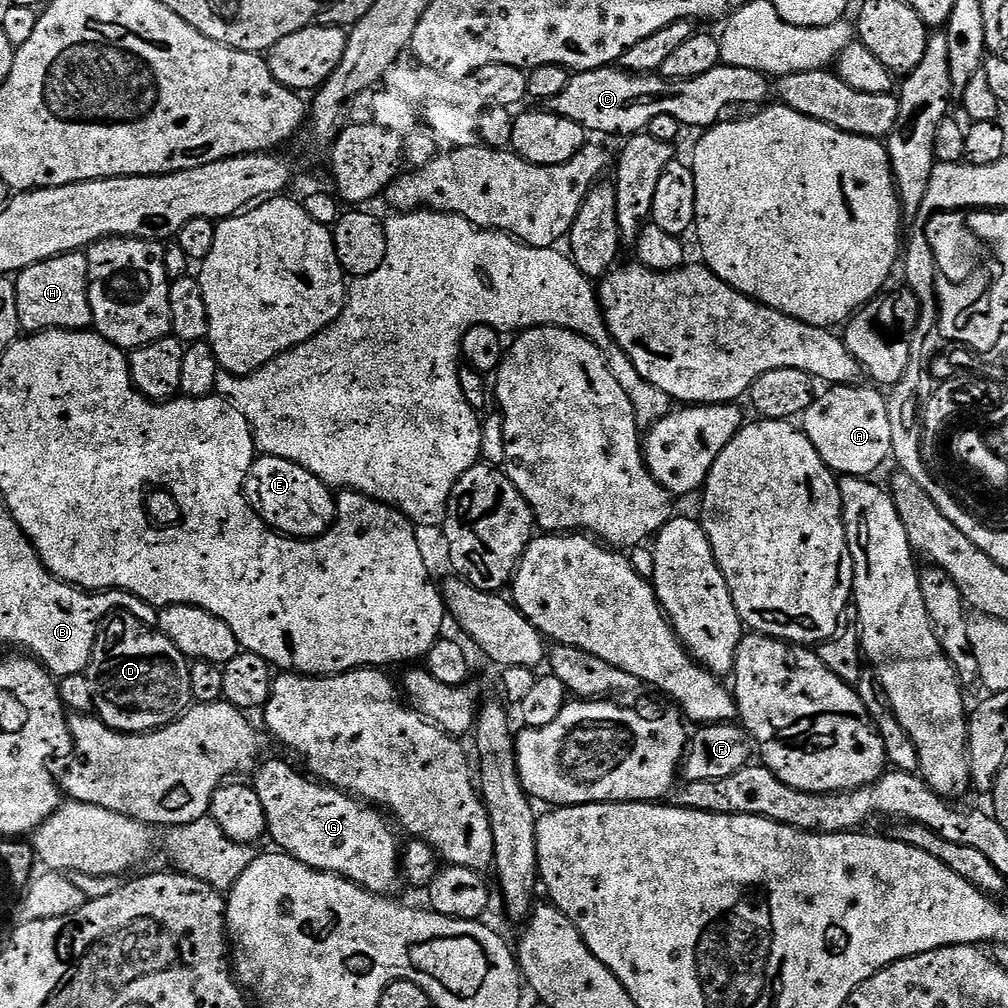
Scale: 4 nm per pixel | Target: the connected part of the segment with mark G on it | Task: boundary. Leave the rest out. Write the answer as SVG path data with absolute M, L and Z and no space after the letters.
M265 759L255 769L254 787L262 798L262 810L266 810L267 835L277 849L293 856L298 862L319 872L332 872L335 876L354 882L359 888L377 894L392 894L396 883L402 880L402 840L396 837L393 821L381 809L350 796L339 788L329 788L307 775L299 776L284 760Z

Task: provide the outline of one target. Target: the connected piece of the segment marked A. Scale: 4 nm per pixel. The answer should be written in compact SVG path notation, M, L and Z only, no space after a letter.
M829 387L824 390L828 392L821 396L819 393L813 399L802 417L802 431L810 438L814 450L818 450L822 462L840 476L871 477L871 472L889 463L892 454L890 410L885 393L868 387Z

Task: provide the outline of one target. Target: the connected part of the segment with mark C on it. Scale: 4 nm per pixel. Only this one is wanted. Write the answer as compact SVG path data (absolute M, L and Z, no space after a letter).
M721 63L714 70L706 70L706 74L698 74L698 78L689 80L665 80L659 74L637 74L609 66L569 75L562 94L547 101L546 108L562 118L570 118L570 122L578 122L585 133L601 132L604 136L627 138L643 133L658 114L678 118L685 129L707 130L735 104L763 105L768 92L770 96L769 77L742 66Z

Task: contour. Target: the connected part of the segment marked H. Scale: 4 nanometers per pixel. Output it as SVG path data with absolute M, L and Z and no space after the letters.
M83 251L67 252L46 262L38 262L18 273L14 283L18 298L18 322L25 333L49 332L55 328L79 332L92 328L92 311L88 297L88 257Z

